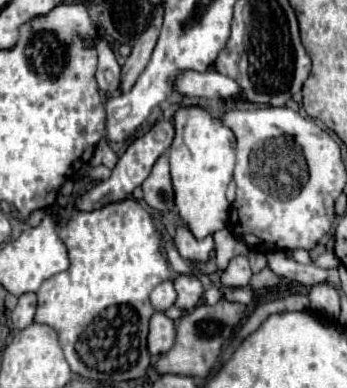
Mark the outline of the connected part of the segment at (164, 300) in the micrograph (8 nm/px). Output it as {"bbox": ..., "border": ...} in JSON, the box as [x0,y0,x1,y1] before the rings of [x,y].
{"bbox":[150,281,176,311],"border":[[[172,281],[160,283],[160,285],[150,293],[150,301],[152,301],[152,305],[154,305],[156,311],[166,311],[168,307],[172,307],[174,301],[176,301],[176,291],[174,291]]]}

